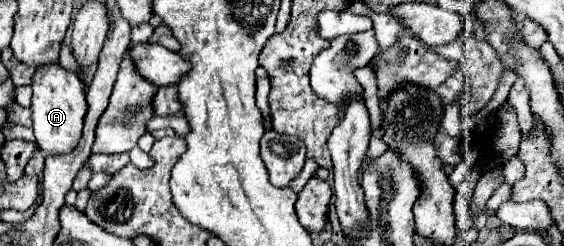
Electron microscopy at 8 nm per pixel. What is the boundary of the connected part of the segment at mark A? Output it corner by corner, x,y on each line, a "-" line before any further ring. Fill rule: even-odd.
44,64
36,70
32,80
32,122
34,122
34,134
36,142
40,142
40,148
46,154
66,154
72,150
72,146
78,144
82,134
82,122
86,114
86,96
84,88
80,84
80,78
68,70
64,70
60,64

